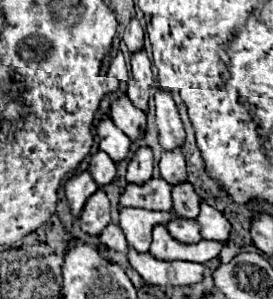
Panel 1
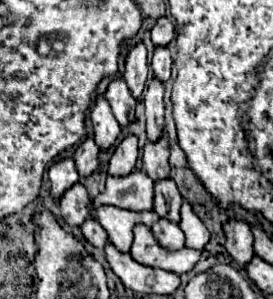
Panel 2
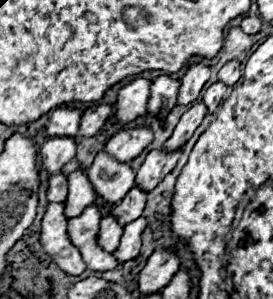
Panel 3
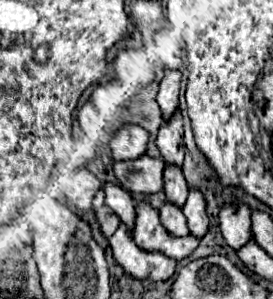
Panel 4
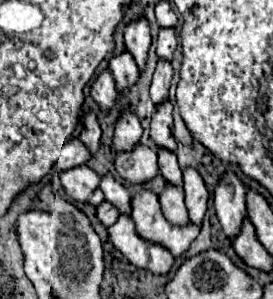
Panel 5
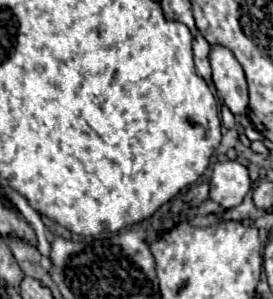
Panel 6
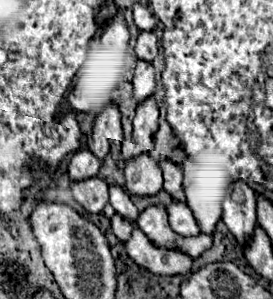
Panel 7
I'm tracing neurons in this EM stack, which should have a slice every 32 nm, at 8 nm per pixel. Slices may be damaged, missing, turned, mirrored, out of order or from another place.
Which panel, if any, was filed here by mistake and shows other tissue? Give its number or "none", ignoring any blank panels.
6

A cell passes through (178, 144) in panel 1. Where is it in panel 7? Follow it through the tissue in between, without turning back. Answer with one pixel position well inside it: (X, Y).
(144, 83)

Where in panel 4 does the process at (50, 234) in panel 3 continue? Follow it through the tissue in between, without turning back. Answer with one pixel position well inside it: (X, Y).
(141, 265)

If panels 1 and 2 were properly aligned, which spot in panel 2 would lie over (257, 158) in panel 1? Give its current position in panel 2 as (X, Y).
(240, 174)

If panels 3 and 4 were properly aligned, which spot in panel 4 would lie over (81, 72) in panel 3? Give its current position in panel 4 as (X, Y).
(45, 137)

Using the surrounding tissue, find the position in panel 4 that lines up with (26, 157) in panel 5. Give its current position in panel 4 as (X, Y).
(26, 159)

